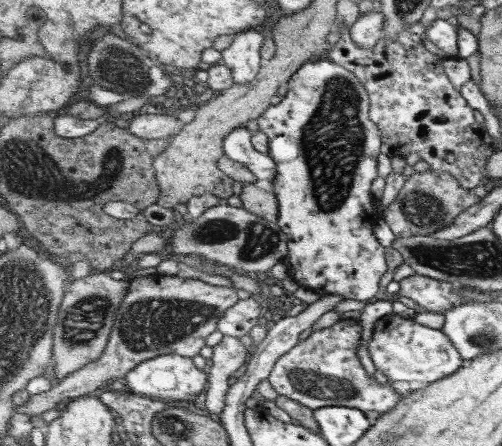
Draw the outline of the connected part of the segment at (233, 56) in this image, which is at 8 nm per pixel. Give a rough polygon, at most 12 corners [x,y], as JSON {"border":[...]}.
{"border":[[255,28],[221,52],[234,82],[253,82],[266,39]]}

